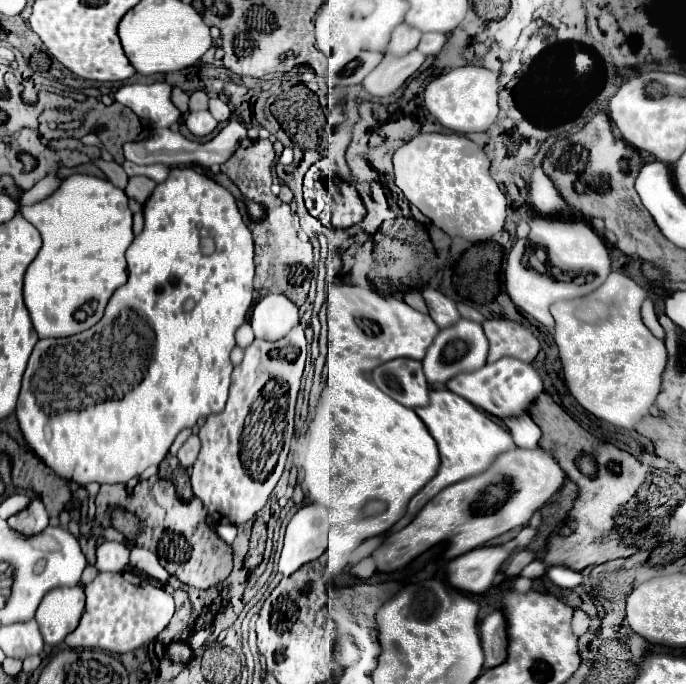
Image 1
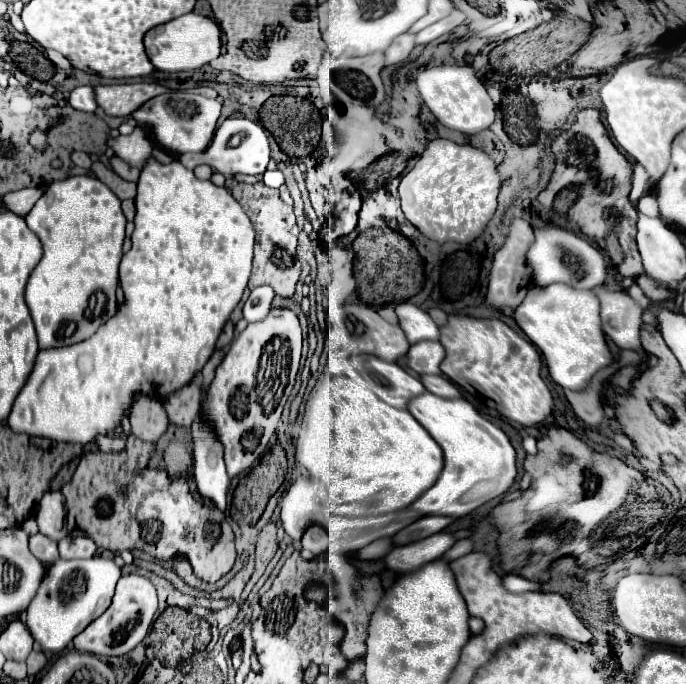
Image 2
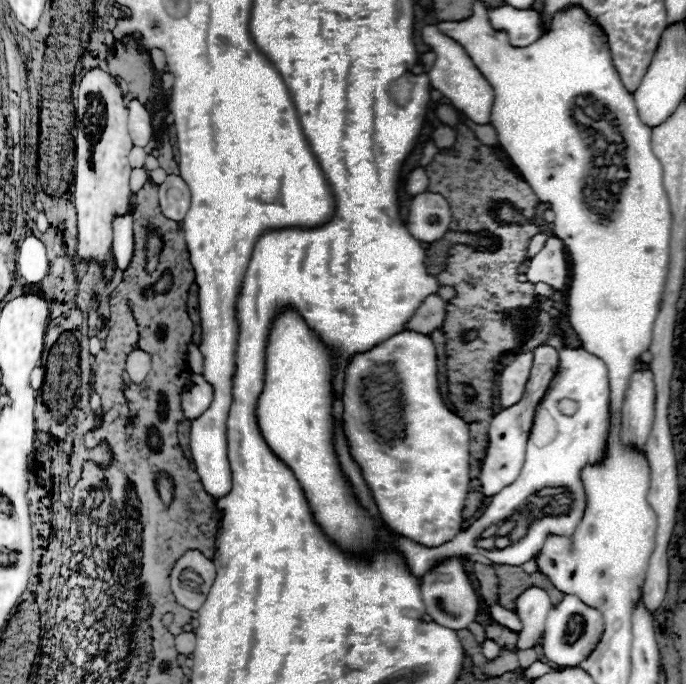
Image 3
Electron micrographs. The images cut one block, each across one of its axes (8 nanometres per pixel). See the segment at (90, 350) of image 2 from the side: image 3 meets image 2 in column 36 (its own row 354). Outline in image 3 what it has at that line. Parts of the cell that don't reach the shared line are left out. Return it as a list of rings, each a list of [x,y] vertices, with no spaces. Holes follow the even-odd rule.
[[[406,332],[406,334],[396,334],[396,336],[376,344],[372,350],[368,350],[364,354],[356,354],[346,368],[342,402],[344,402],[344,416],[342,416],[344,432],[348,438],[350,454],[354,458],[354,462],[358,464],[362,478],[364,478],[366,486],[370,488],[370,494],[378,506],[380,516],[386,520],[386,524],[392,530],[396,530],[408,538],[414,538],[416,542],[422,542],[424,546],[440,546],[442,542],[448,542],[450,538],[454,538],[462,526],[462,508],[464,508],[464,500],[468,494],[468,484],[470,484],[470,426],[458,414],[454,414],[442,400],[440,388],[438,388],[438,362],[436,362],[434,342],[428,336]]]

